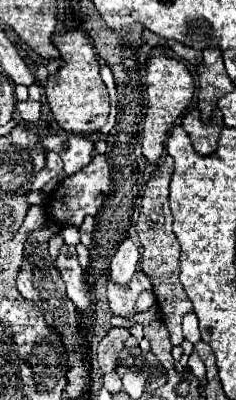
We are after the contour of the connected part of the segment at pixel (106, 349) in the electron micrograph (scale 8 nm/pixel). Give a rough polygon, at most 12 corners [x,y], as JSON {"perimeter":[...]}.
{"perimeter":[[111,328],[99,342],[99,368],[113,372],[129,338],[125,328]]}

